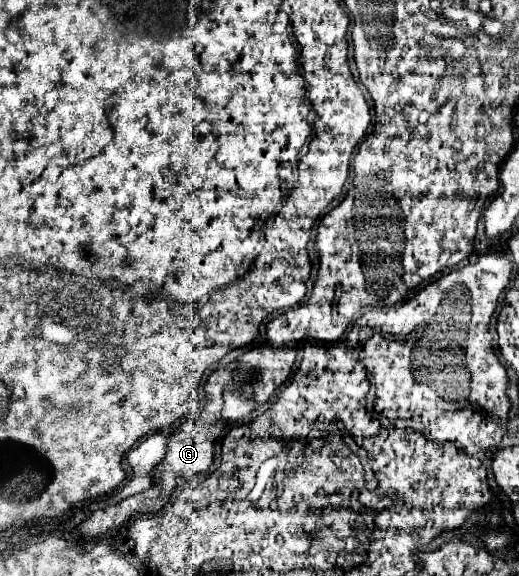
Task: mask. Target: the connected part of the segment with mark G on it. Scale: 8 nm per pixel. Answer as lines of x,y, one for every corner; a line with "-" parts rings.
237,362
229,364
229,368
219,368
217,372
213,372
207,380
205,392
207,392
207,402
205,408
201,408
203,414
203,422
185,422
175,434
171,434
167,438
167,452
165,458
155,466
155,470
163,470
163,472
173,472
177,478
181,480
189,480
193,476
205,474
211,464
213,464
213,442
217,442
217,438
223,434
223,430
227,428
227,422
221,418
221,408
223,408
223,390
225,388
233,388
233,378
231,372
233,368
237,368

